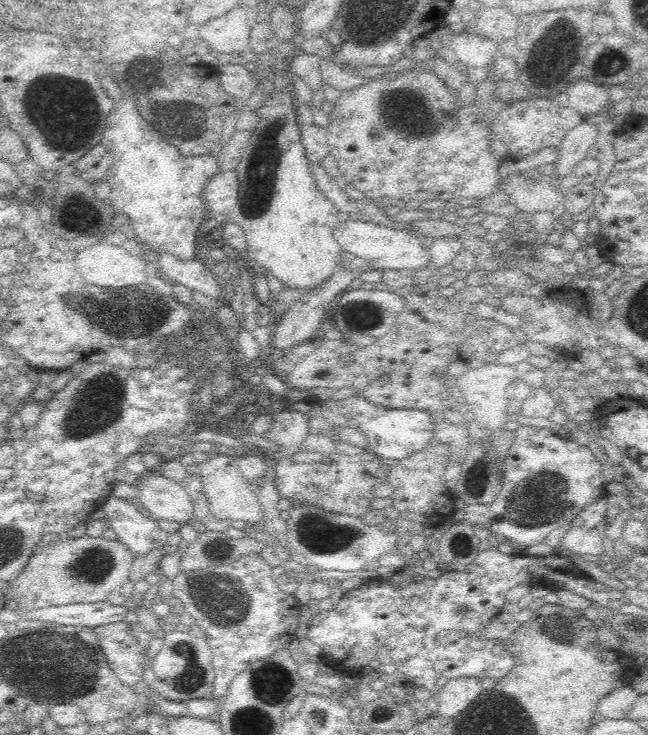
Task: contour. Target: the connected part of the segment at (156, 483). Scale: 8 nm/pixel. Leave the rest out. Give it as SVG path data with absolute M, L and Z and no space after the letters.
M151 468L141 478L132 479L137 489L137 500L154 518L180 522L190 531L194 502L178 483L166 478L156 468Z

